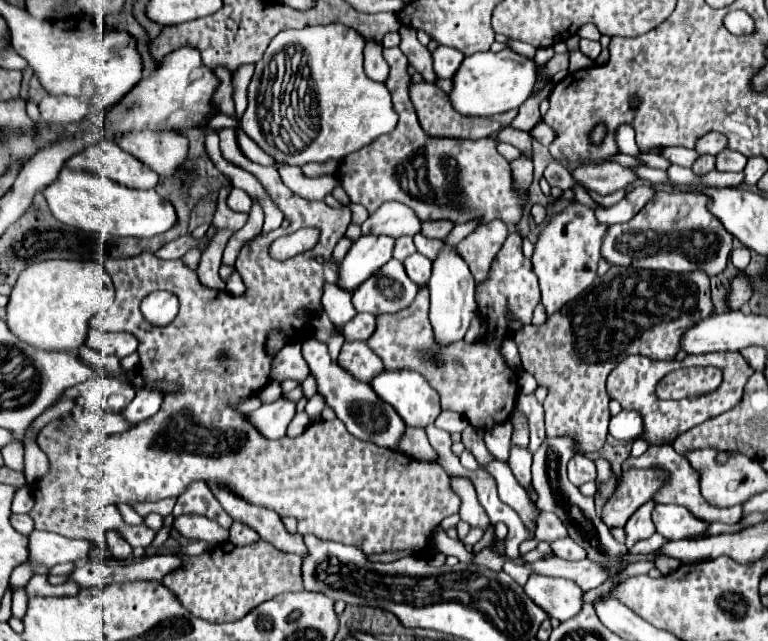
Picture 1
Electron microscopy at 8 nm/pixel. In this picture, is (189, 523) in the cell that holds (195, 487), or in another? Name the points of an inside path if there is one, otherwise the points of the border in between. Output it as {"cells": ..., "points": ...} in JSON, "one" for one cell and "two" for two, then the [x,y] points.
{"cells":"two","points":[[175,517],[180,517],[184,514],[207,516],[218,522],[224,530],[229,531]]}

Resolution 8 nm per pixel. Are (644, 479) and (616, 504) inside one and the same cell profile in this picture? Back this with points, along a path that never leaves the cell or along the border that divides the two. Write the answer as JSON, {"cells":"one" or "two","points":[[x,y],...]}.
{"cells":"one","points":[[624,490]]}

